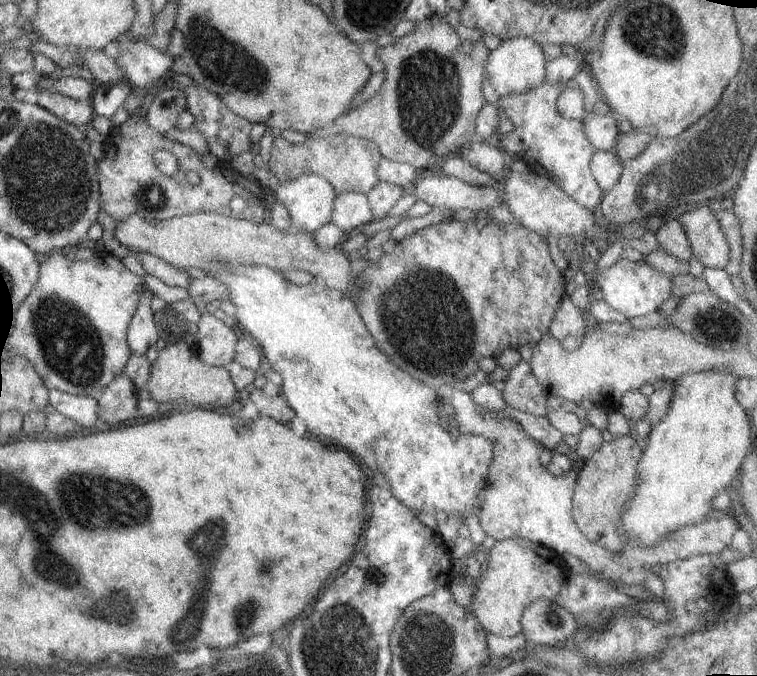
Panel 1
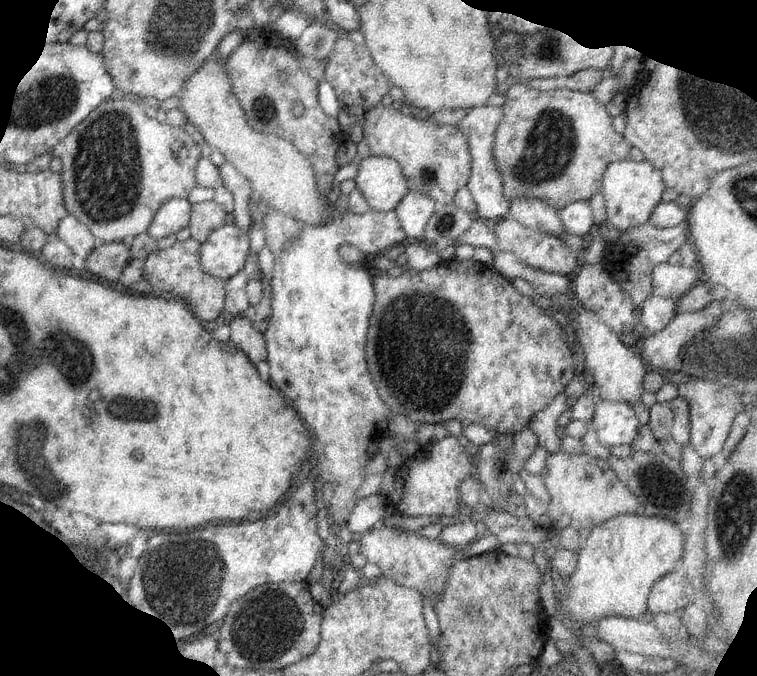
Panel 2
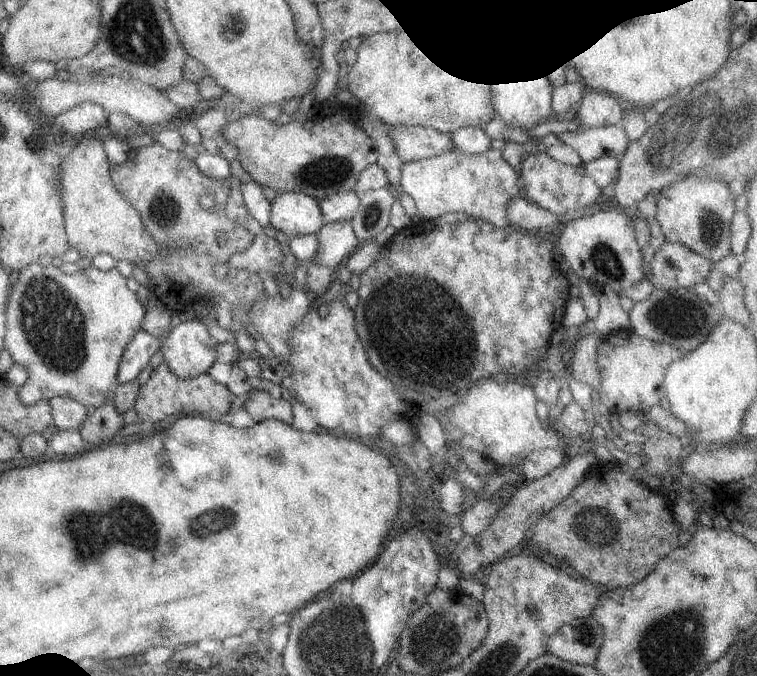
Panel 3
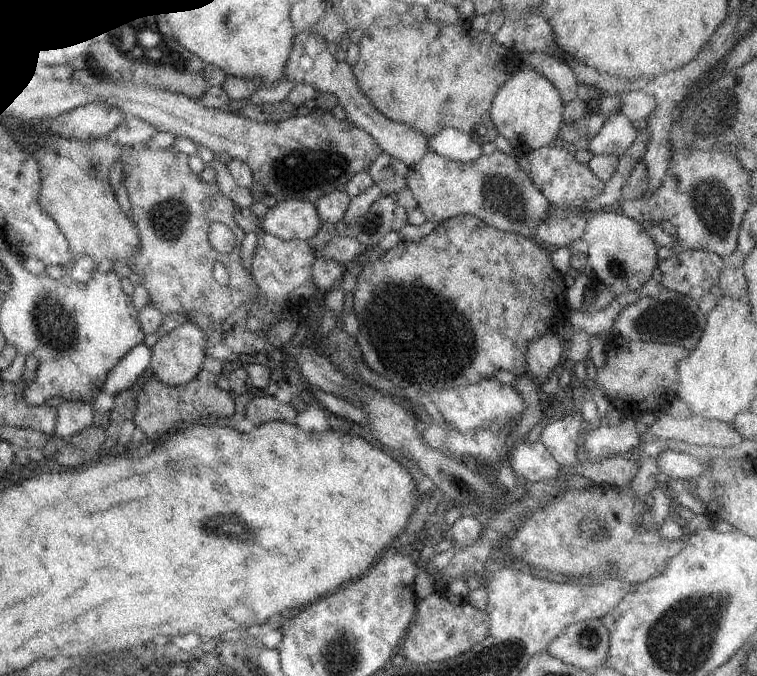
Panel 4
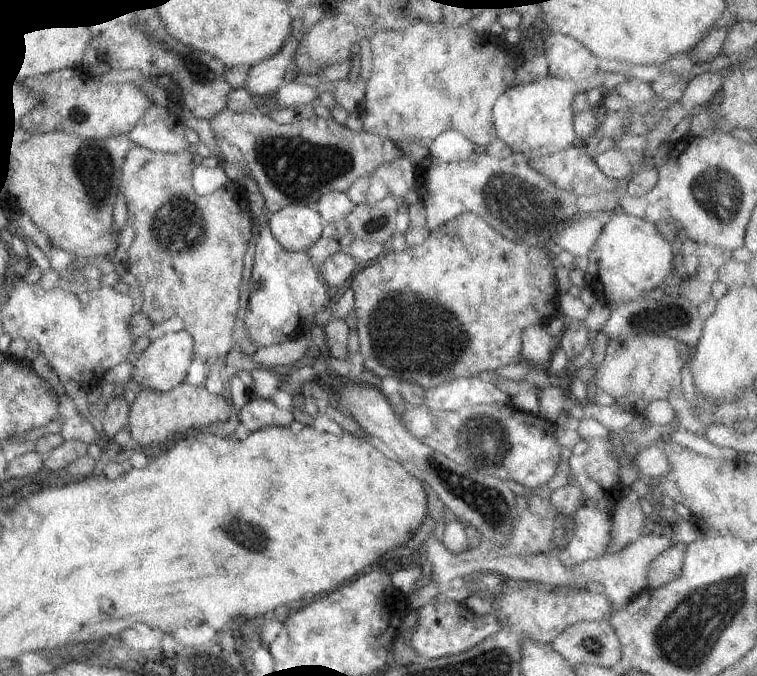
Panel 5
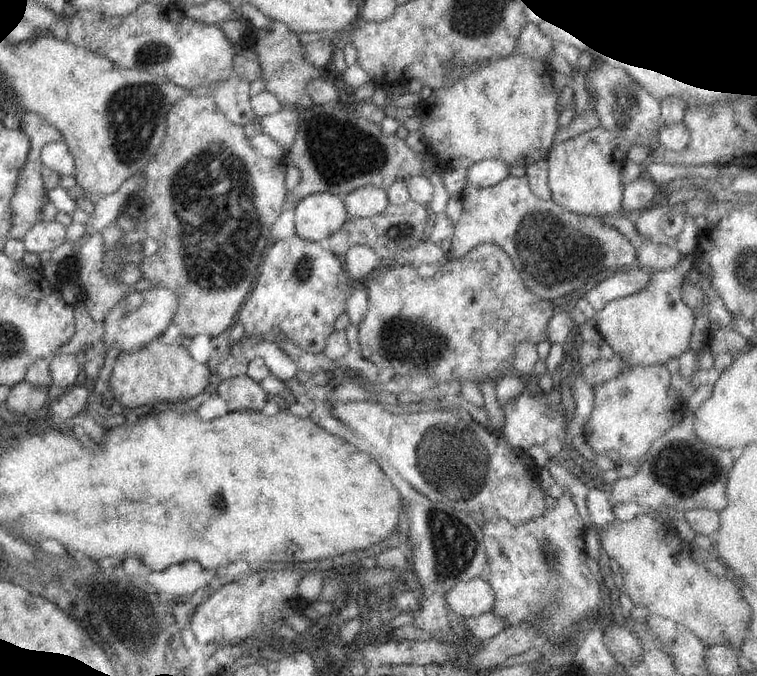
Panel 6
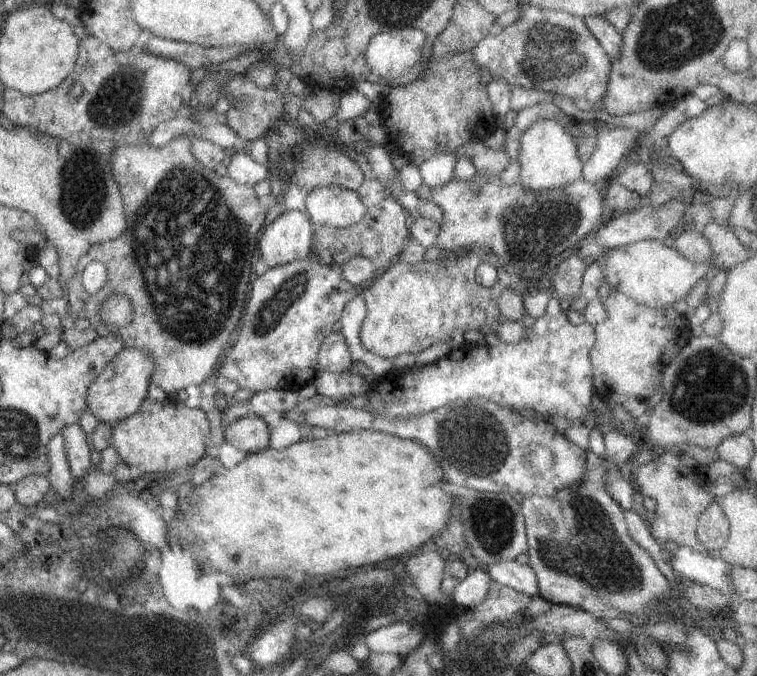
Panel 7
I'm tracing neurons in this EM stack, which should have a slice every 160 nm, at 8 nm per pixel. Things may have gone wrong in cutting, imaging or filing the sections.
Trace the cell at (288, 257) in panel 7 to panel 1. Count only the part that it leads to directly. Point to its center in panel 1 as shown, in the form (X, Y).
(310, 201)

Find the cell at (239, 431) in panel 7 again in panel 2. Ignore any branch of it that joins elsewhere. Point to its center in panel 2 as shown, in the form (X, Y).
(246, 338)

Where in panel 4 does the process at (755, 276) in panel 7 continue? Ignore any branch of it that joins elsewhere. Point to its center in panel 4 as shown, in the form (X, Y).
(717, 381)

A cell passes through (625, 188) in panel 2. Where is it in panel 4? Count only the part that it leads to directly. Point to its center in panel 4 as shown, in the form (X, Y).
(526, 111)

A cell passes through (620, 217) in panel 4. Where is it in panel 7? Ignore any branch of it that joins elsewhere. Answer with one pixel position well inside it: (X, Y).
(652, 275)

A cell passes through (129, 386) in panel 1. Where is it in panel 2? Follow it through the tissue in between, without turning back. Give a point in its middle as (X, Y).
(107, 261)

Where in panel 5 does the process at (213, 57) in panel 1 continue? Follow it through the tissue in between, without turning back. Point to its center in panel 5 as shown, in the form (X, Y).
(241, 24)

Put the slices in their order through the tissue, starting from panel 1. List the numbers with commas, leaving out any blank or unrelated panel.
1, 2, 3, 4, 5, 6, 7

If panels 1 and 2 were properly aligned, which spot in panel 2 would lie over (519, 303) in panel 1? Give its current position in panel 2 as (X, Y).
(517, 381)

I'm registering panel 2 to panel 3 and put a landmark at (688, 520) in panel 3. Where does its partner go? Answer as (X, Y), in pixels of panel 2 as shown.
(548, 654)

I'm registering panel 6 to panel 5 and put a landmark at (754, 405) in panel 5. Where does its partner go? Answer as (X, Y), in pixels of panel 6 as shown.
(729, 487)

